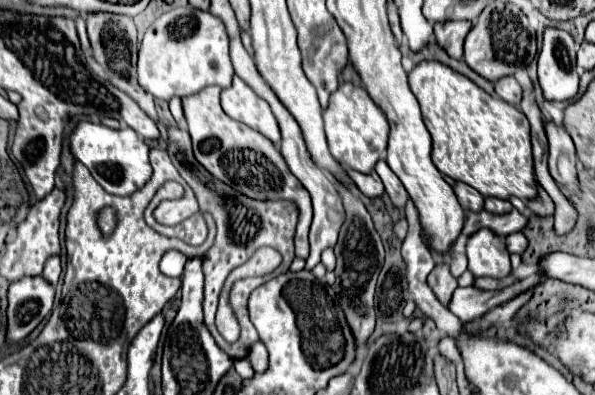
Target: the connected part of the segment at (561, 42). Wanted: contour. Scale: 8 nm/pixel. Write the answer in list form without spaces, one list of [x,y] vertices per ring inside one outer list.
[[[558,27],[544,29],[538,83],[548,101],[566,101],[578,93],[577,51],[578,45],[568,31]]]

